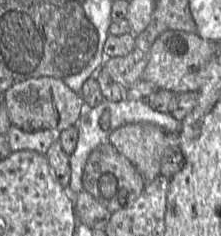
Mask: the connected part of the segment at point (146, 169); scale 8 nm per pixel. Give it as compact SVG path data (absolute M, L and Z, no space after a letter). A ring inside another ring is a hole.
M150 123L127 124L113 131L108 141L120 154L125 156L141 174L144 186L160 175L161 160L168 150L179 148L179 136L166 132Z

